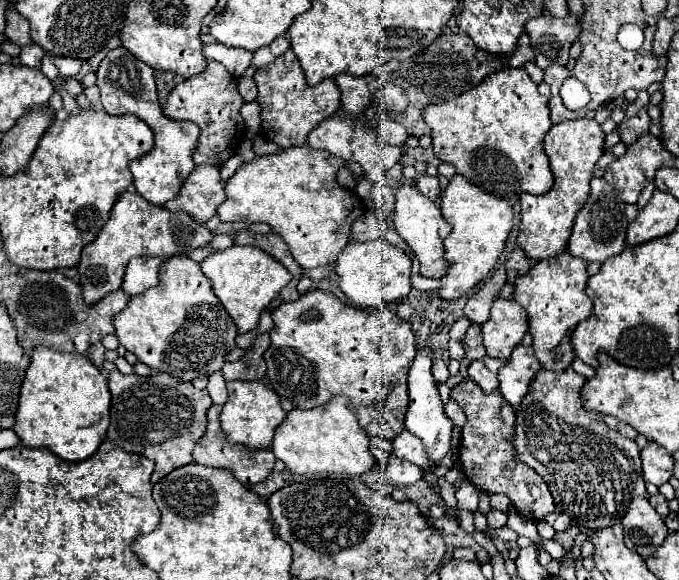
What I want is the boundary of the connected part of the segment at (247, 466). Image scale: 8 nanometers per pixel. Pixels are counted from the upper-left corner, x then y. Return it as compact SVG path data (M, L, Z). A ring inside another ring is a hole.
M213 404L209 410L207 410L207 432L201 436L199 444L195 446L193 450L193 458L197 464L203 464L203 466L213 466L213 468L229 468L235 478L241 482L241 484L257 484L257 482L263 482L271 472L273 472L273 464L275 464L275 454L271 452L271 448L259 448L259 450L249 450L245 448L243 444L231 444L227 440L227 434L223 432L221 424L219 424L219 412L221 412L221 406L219 404Z

